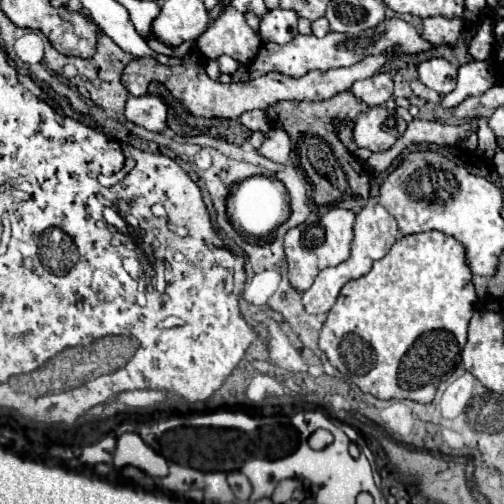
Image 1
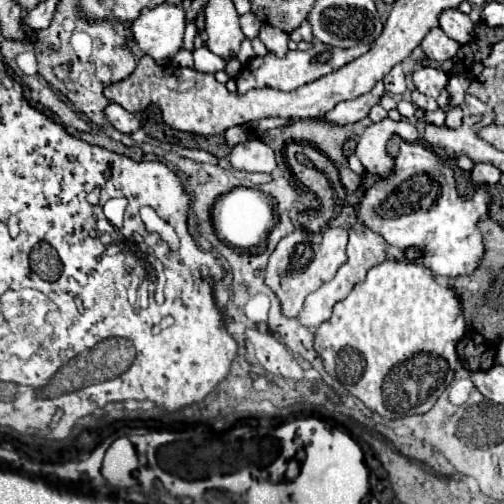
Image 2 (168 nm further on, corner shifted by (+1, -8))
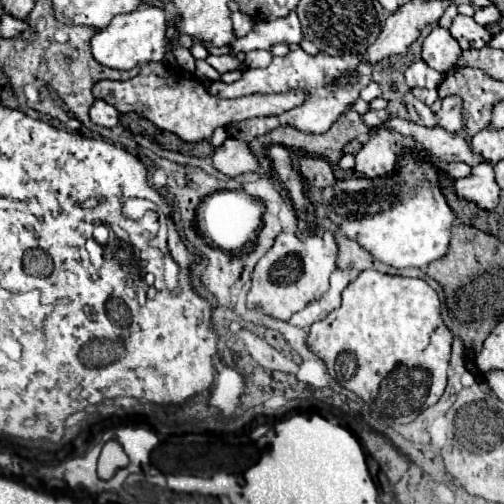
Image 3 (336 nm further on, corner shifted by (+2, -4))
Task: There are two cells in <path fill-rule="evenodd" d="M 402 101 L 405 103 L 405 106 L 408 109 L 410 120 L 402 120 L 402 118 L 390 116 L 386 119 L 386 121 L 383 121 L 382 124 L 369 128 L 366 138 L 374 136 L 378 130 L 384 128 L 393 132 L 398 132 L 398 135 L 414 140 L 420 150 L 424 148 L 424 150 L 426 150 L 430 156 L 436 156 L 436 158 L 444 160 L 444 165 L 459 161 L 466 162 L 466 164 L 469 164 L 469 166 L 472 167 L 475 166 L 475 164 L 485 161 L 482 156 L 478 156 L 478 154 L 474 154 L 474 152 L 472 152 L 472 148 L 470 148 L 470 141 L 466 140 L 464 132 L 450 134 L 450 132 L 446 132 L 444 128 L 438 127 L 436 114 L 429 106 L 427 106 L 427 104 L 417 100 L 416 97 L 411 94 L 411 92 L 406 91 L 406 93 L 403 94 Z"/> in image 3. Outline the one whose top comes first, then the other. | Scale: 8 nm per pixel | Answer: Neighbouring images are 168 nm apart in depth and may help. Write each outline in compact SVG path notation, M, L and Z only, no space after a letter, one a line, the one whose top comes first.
M406 91L406 93L403 94L402 101L408 109L410 121L414 121L416 124L421 124L427 128L432 128L437 125L436 114L427 104L417 100L411 92Z
M390 116L382 124L369 128L366 138L374 136L381 128L398 132L398 135L414 140L420 150L424 148L430 156L444 160L444 165L459 161L472 167L485 161L482 156L472 152L470 141L466 140L464 132L450 134L437 125L427 128L414 121Z

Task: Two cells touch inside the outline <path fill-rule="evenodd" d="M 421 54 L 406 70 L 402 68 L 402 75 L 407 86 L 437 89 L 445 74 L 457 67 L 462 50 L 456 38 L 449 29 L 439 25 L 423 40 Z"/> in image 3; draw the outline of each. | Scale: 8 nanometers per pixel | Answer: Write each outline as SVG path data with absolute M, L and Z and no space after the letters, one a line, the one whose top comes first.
M439 25L423 40L420 59L430 68L445 75L451 68L457 67L462 50L449 29Z
M420 57L416 58L417 62L412 62L406 70L402 68L402 75L407 86L412 88L422 87L437 89L442 83L445 75L430 68Z

